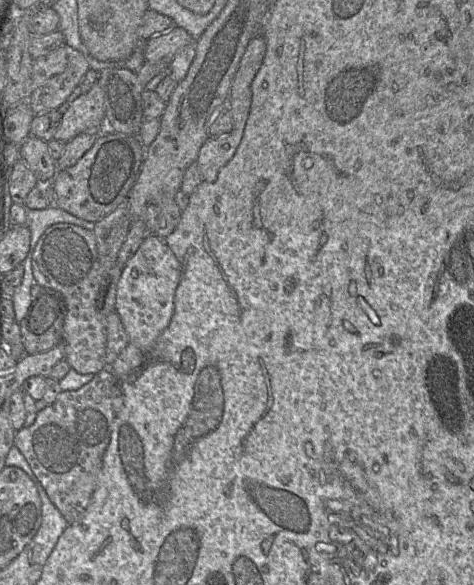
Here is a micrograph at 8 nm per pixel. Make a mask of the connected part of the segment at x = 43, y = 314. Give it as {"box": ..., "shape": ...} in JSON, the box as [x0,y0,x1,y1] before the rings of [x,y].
{"box":[18,287,66,354],"shape":[[[42,287],[37,296],[32,297],[31,304],[25,316],[18,322],[24,353],[38,354],[61,343],[65,313],[66,303],[62,293],[51,288]]]}

